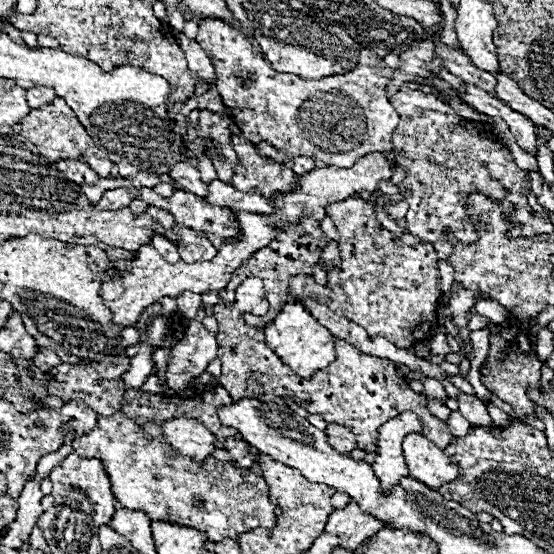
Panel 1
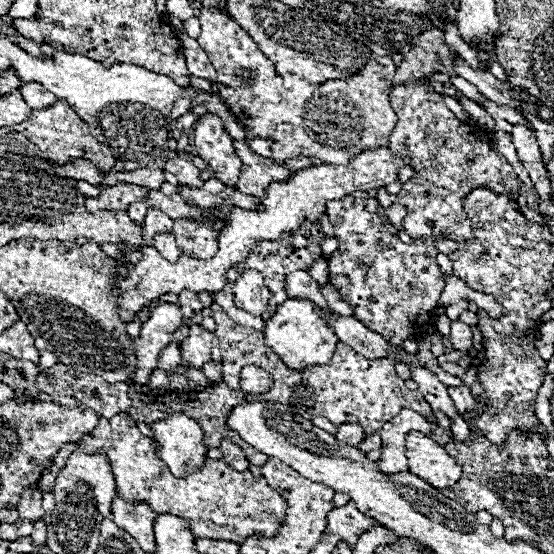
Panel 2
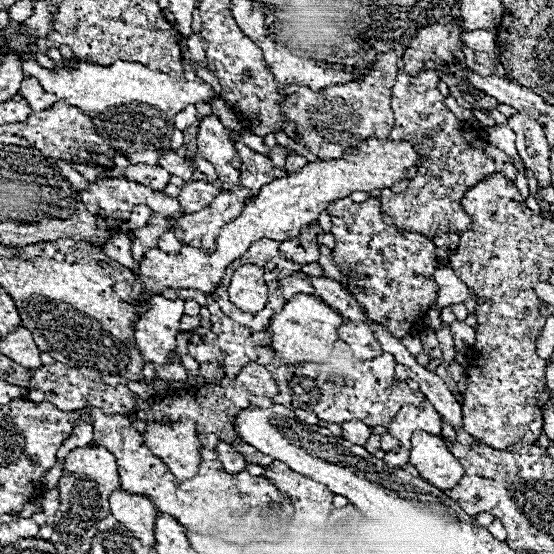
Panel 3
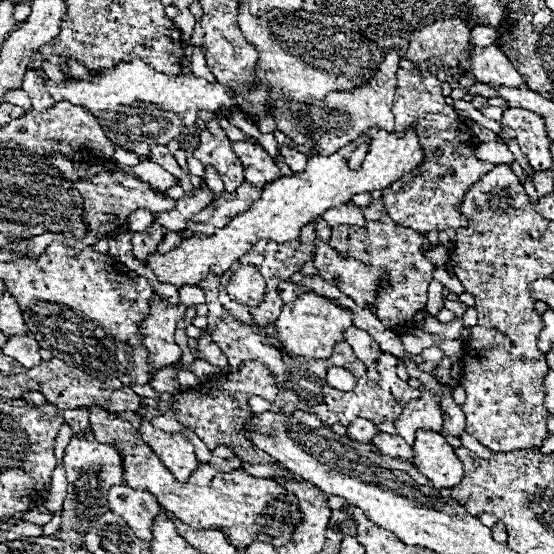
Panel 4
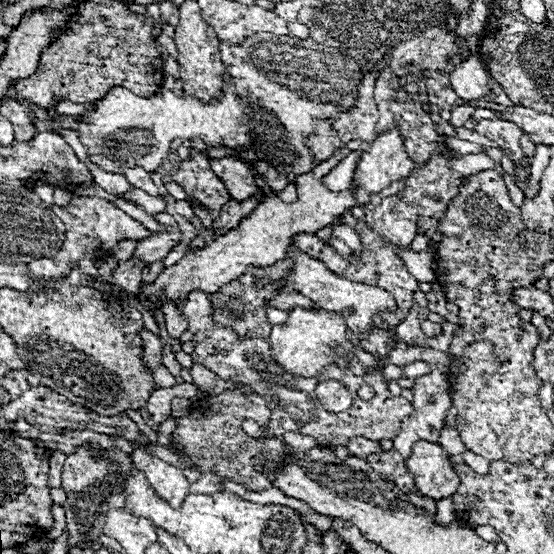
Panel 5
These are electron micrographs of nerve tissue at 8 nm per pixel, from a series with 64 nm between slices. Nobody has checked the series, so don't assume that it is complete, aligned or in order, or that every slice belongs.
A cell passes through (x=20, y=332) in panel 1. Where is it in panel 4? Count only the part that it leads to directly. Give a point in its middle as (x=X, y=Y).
(x=26, y=350)

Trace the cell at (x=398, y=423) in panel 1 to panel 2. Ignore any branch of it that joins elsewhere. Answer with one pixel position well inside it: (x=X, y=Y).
(x=393, y=460)

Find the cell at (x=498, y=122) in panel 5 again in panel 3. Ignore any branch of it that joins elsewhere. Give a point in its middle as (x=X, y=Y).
(x=532, y=149)

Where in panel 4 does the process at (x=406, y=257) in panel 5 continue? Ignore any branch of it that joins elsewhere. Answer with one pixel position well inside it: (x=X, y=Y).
(x=439, y=255)

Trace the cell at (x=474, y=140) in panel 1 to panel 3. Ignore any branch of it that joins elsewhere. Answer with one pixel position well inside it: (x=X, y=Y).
(x=453, y=155)

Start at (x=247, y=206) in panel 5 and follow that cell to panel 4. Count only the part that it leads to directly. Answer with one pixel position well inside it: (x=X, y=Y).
(x=216, y=216)

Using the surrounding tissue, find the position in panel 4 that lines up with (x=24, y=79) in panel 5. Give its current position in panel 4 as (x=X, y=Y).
(x=47, y=48)

